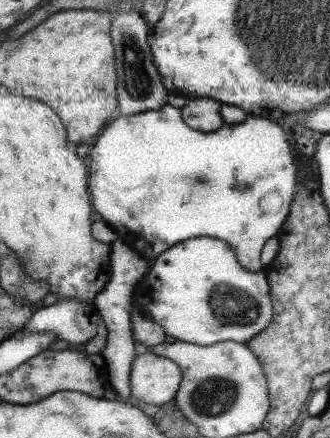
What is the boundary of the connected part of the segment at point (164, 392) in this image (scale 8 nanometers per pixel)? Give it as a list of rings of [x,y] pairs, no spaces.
[[[140,350],[131,364],[130,392],[146,404],[170,408],[180,390],[182,375],[173,360]]]

